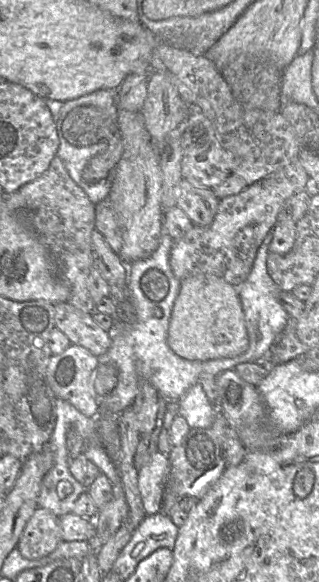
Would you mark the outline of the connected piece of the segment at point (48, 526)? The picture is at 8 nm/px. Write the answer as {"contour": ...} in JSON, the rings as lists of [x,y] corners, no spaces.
{"contour":[[[38,507],[27,522],[17,548],[28,560],[37,560],[52,553],[62,541],[59,517]]]}

